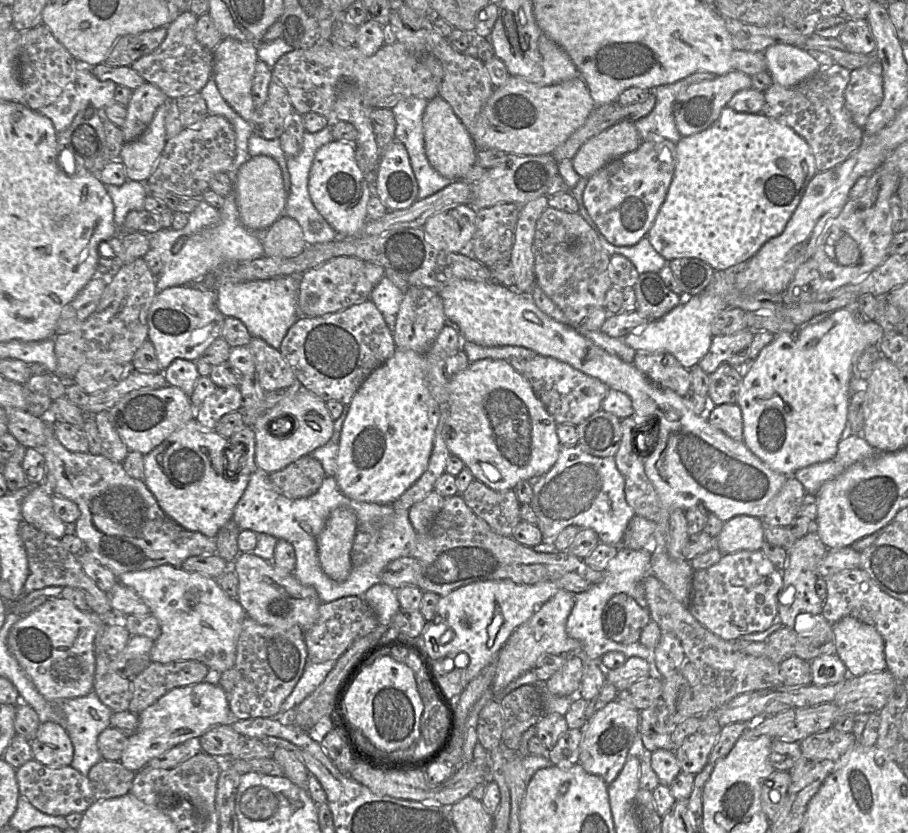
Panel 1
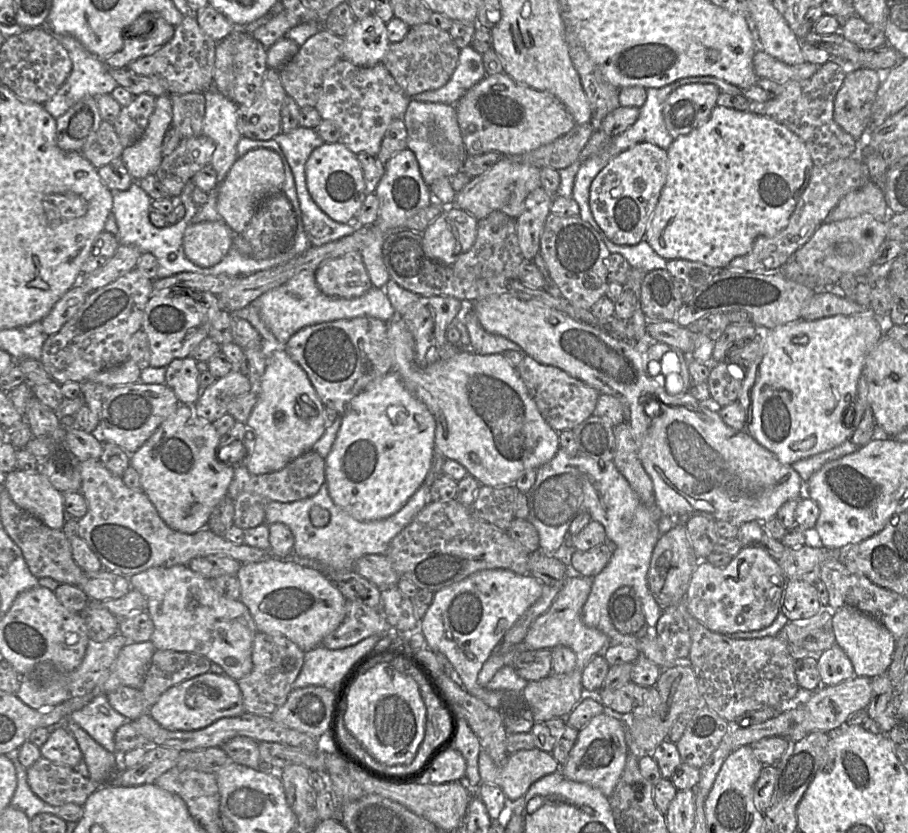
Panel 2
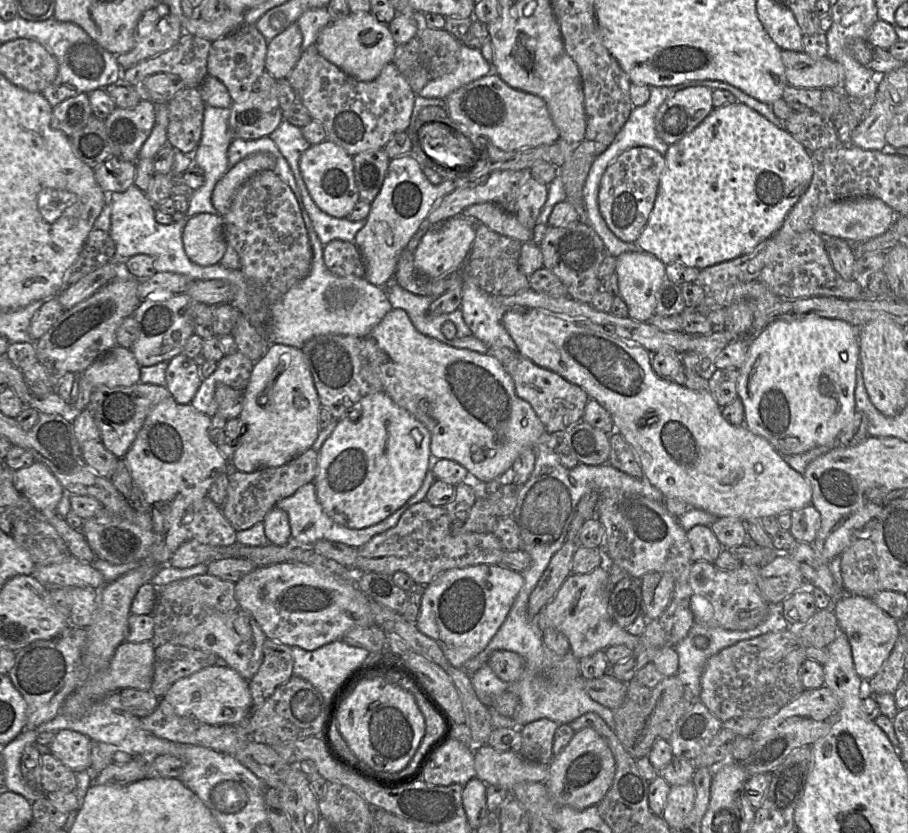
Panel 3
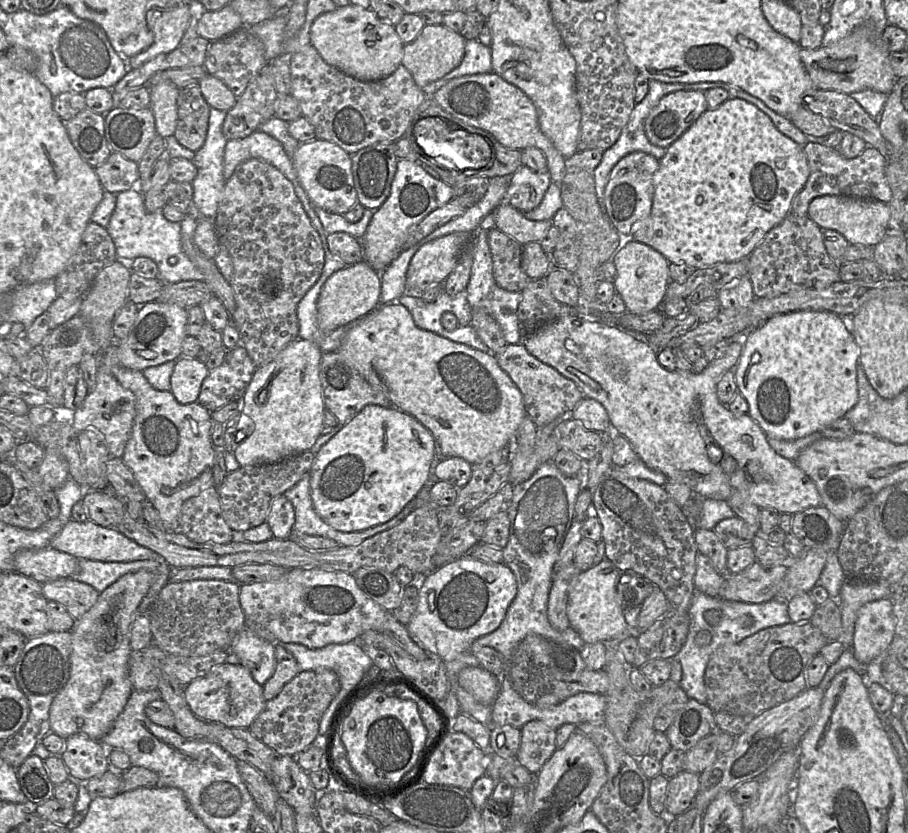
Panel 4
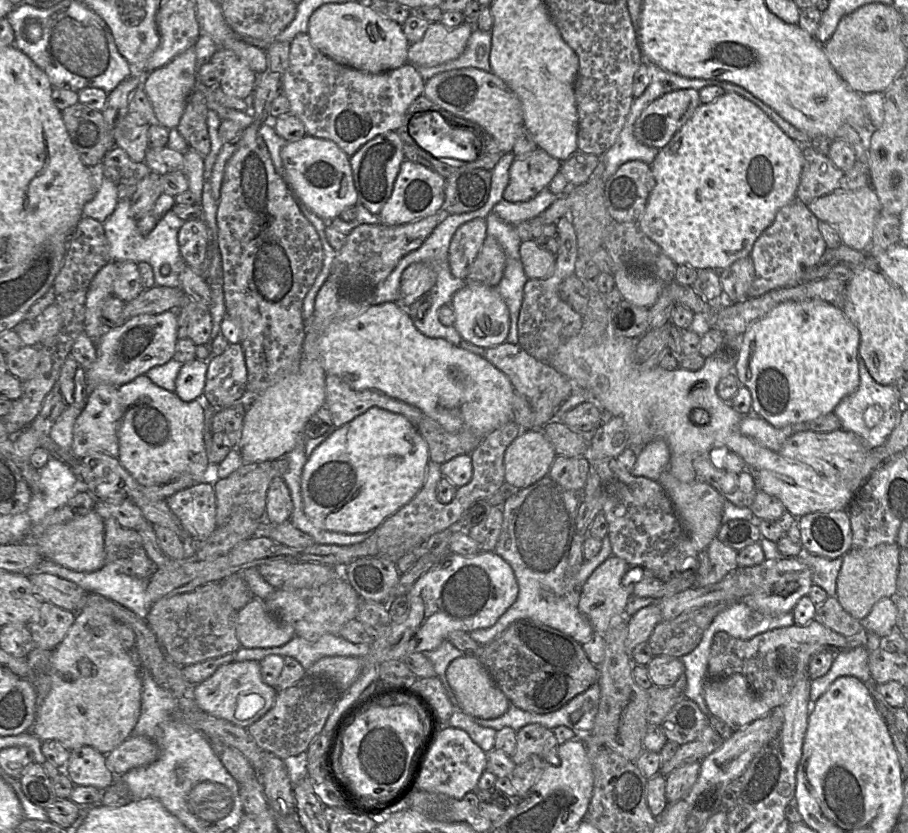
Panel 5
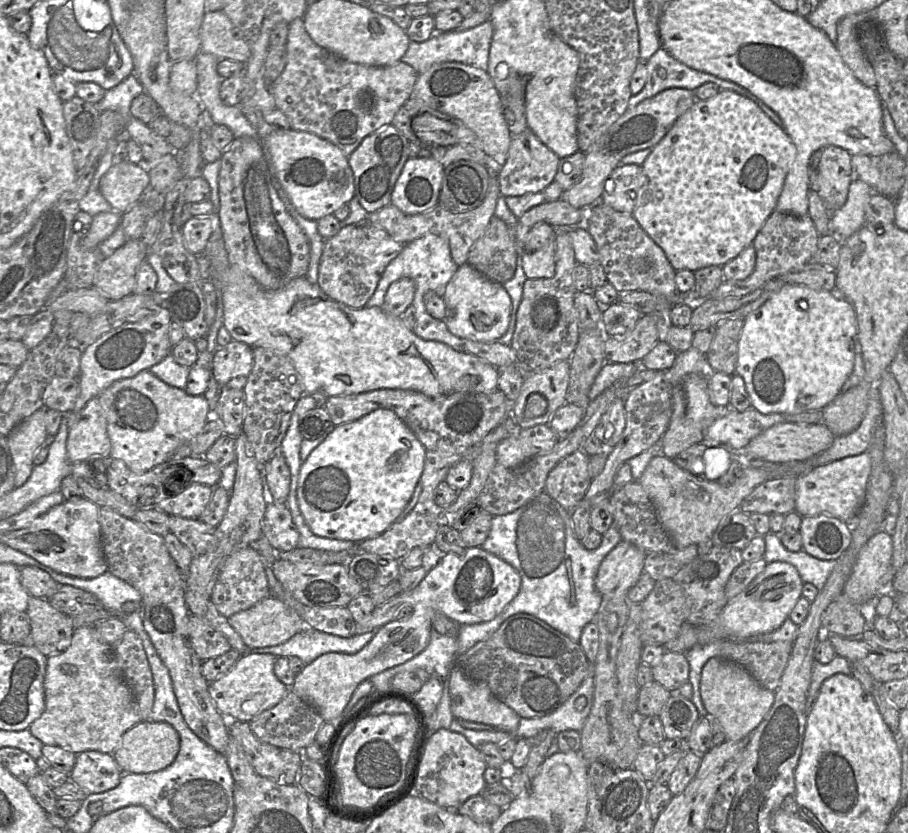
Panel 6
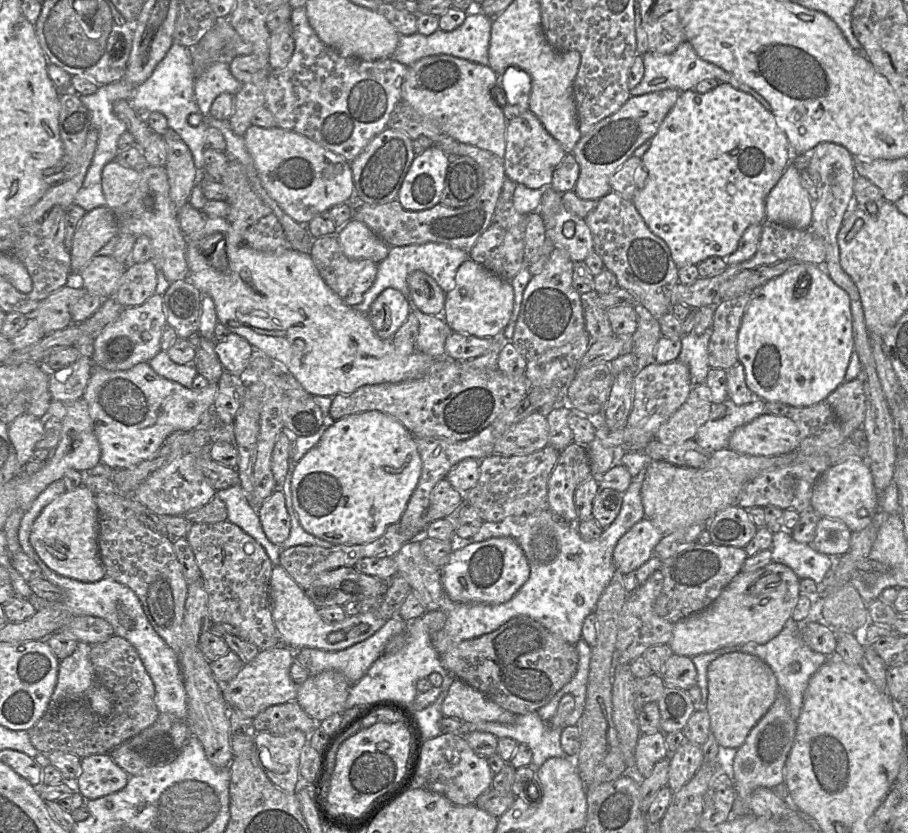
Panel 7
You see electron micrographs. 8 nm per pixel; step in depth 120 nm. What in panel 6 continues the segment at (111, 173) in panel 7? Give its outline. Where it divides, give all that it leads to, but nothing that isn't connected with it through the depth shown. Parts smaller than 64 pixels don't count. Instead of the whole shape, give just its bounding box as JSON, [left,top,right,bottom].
[100,159,150,213]

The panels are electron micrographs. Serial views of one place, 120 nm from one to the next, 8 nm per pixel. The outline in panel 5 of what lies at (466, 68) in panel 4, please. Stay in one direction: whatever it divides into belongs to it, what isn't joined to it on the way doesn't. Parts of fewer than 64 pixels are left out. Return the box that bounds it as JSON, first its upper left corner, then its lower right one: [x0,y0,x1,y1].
[415,28,492,81]

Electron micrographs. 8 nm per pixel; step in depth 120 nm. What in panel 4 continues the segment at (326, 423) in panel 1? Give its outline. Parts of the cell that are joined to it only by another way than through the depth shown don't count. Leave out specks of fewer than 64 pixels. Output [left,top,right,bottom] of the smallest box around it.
[234,338,325,467]

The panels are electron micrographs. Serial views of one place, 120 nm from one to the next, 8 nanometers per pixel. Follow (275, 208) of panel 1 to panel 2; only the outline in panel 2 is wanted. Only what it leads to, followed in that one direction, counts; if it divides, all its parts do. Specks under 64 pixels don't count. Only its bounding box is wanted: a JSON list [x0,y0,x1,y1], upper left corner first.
[217,148,284,234]

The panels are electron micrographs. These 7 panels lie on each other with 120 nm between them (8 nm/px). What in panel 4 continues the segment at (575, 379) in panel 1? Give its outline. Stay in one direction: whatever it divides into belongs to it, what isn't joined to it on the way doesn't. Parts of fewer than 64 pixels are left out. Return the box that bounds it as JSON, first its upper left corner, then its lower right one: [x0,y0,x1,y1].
[494,342,584,429]

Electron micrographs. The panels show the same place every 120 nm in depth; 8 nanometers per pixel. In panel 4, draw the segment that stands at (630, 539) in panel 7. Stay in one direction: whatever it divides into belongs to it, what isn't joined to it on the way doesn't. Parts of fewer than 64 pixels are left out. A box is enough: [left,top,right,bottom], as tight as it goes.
[567,559,633,644]

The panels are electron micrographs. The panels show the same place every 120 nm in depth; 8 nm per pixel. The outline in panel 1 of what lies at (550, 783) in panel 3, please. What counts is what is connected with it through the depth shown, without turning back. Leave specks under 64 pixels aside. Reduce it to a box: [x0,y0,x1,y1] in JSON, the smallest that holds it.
[578,699,639,785]

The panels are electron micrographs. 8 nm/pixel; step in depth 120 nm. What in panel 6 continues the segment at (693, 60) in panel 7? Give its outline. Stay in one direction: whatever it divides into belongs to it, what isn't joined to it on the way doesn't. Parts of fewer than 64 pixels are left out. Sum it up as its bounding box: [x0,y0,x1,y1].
[628,47,784,129]

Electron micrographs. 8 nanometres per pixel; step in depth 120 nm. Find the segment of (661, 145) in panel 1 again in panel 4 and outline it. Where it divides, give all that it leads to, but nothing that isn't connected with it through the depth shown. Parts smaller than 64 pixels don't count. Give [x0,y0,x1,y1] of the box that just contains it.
[604,152,659,236]

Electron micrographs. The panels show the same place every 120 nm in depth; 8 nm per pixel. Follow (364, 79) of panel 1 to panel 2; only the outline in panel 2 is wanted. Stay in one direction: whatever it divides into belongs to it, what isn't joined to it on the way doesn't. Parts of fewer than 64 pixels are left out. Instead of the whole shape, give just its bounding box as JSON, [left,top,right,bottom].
[280,23,459,107]

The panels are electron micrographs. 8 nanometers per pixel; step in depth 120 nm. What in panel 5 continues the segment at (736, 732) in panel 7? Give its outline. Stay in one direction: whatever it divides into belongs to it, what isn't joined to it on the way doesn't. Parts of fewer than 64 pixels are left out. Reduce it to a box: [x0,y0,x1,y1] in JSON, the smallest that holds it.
[703,673,772,732]

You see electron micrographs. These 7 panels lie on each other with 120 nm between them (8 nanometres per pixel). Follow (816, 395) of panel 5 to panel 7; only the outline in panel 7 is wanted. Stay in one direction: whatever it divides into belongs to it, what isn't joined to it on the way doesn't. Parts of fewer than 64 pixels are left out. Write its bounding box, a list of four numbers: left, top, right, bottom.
[737,262,854,407]

